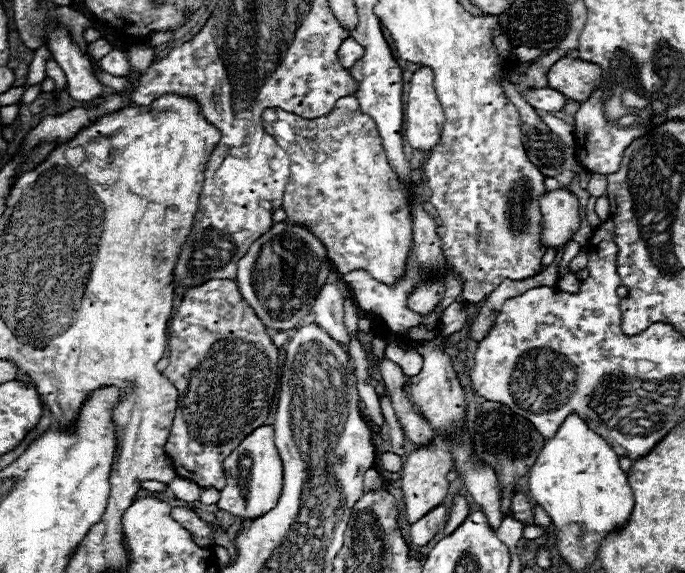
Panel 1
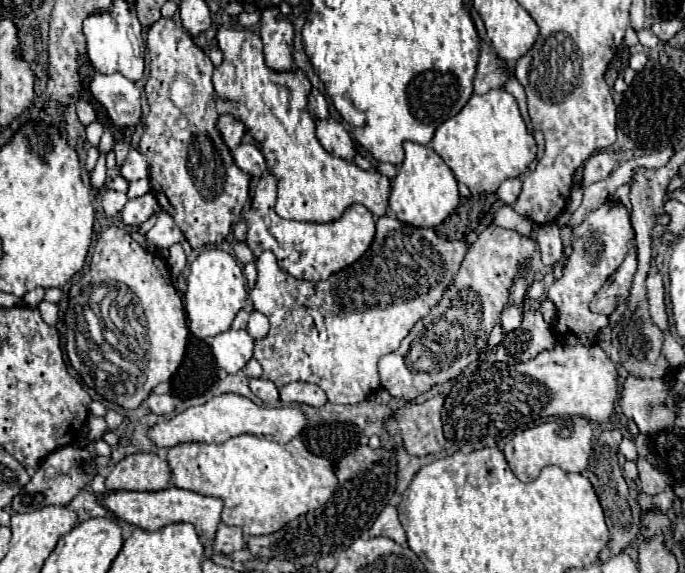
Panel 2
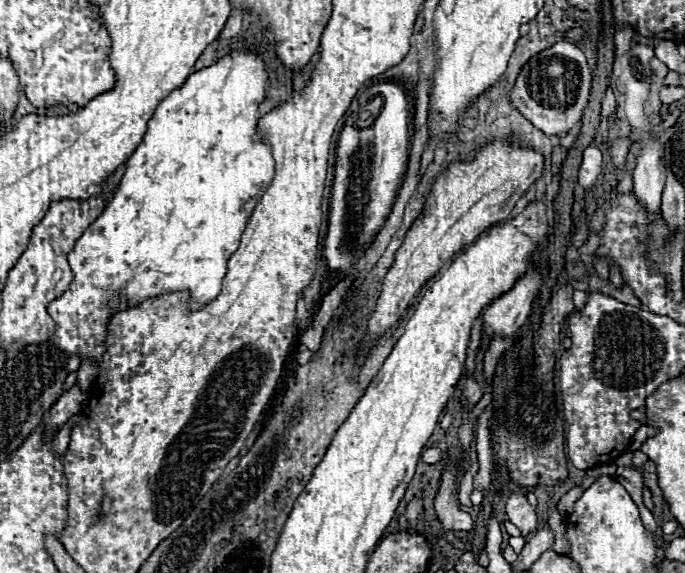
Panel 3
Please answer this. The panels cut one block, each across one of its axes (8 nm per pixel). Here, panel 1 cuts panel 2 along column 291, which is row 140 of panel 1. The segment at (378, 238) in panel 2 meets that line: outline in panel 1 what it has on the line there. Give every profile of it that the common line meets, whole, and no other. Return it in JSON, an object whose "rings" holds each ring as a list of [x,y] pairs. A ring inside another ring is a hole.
{"rings":[[[354,96],[338,100],[338,104],[326,116],[312,120],[284,112],[280,108],[266,108],[266,112],[262,112],[264,124],[276,120],[288,122],[296,136],[292,142],[282,142],[282,148],[292,162],[290,184],[286,186],[282,204],[288,220],[306,224],[322,240],[322,244],[326,244],[328,256],[340,274],[366,270],[378,282],[394,286],[406,274],[406,264],[412,250],[412,216],[398,176],[386,158],[382,138],[374,120],[360,112],[358,100]]]}

